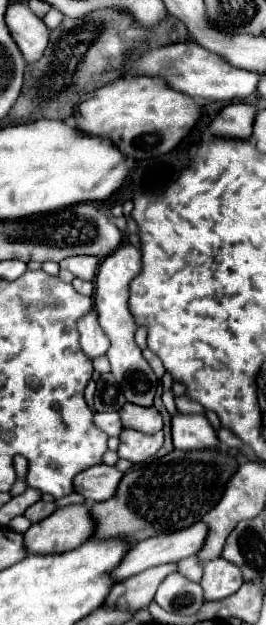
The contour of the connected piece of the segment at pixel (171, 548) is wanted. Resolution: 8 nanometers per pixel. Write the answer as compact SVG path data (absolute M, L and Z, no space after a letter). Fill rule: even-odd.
M195 522L193 526L185 530L177 530L173 534L159 534L159 536L141 540L127 552L127 556L117 566L113 576L121 582L151 566L179 562L183 558L189 558L203 548L205 538L207 538L207 524Z

